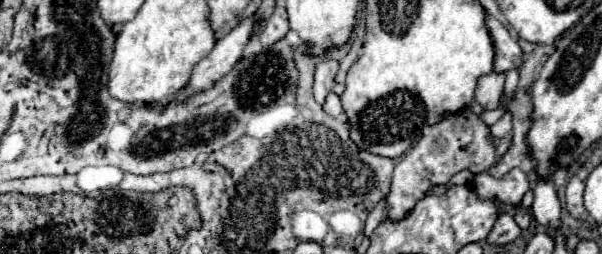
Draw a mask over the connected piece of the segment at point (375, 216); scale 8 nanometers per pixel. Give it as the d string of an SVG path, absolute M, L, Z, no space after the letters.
M381 201L381 203L379 203L379 205L369 213L369 217L367 217L367 221L365 221L365 231L363 231L363 235L365 235L365 237L369 237L369 235L373 233L373 229L383 221L383 217L385 217L385 215L383 215L381 207L383 207L383 201Z

